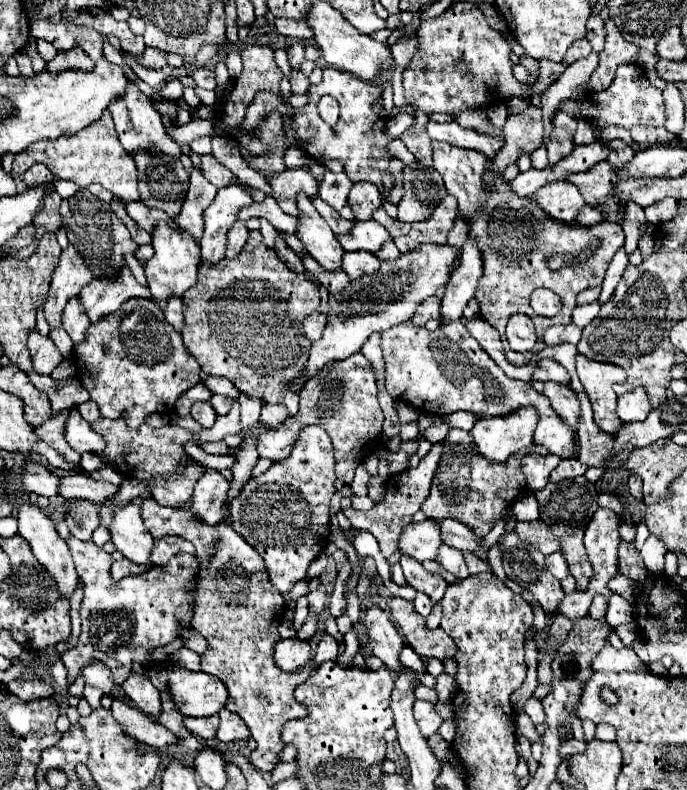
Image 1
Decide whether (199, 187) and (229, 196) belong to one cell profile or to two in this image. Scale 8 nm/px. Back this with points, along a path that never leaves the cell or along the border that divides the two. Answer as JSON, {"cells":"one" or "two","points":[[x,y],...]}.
{"cells":"two","points":[[199,242],[204,232],[204,211],[212,204],[212,201],[215,199],[216,193],[219,190]]}

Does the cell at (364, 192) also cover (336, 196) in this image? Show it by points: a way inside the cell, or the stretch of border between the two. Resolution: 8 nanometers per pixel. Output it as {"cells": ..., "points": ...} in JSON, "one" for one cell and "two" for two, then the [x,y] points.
{"cells":"two","points":[[353,183],[352,190],[347,198],[347,204],[352,209],[357,220]]}

